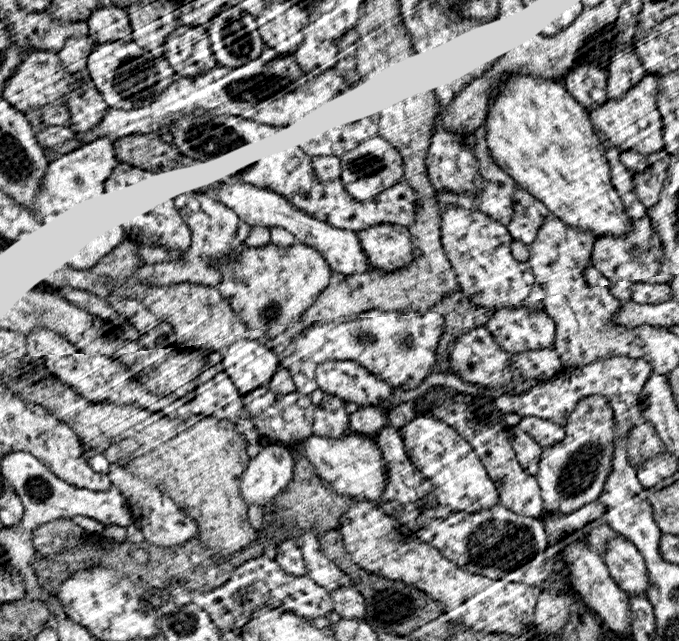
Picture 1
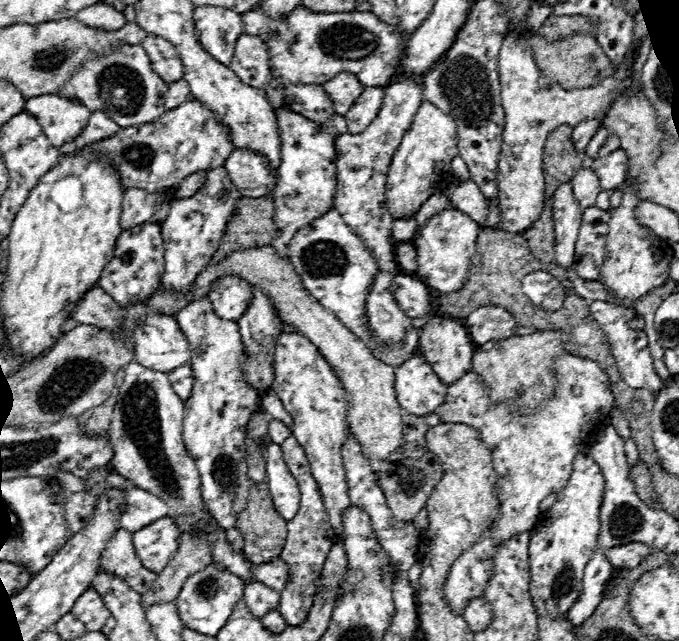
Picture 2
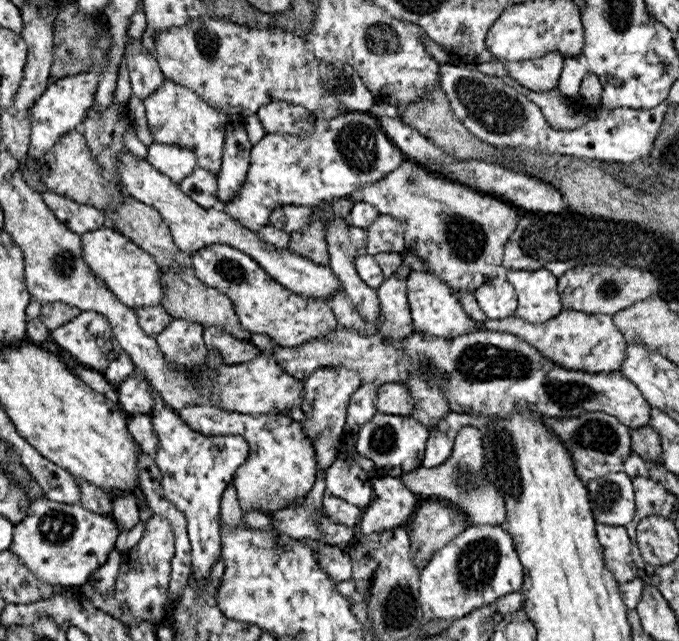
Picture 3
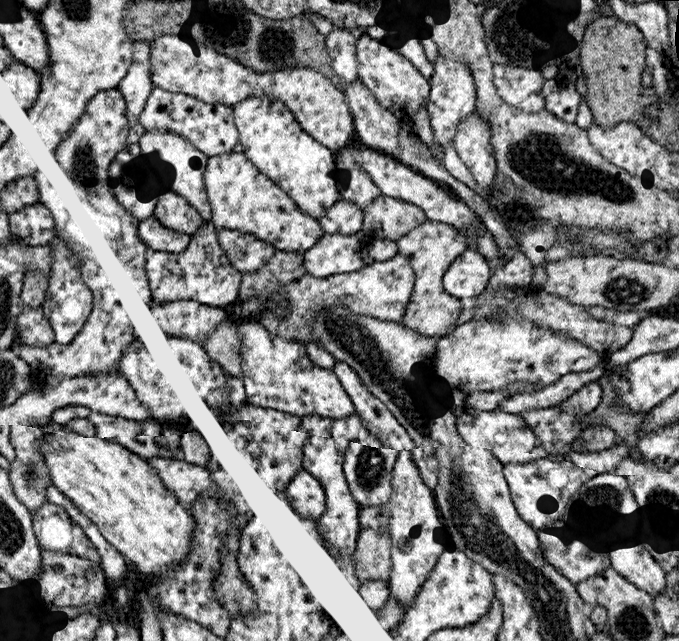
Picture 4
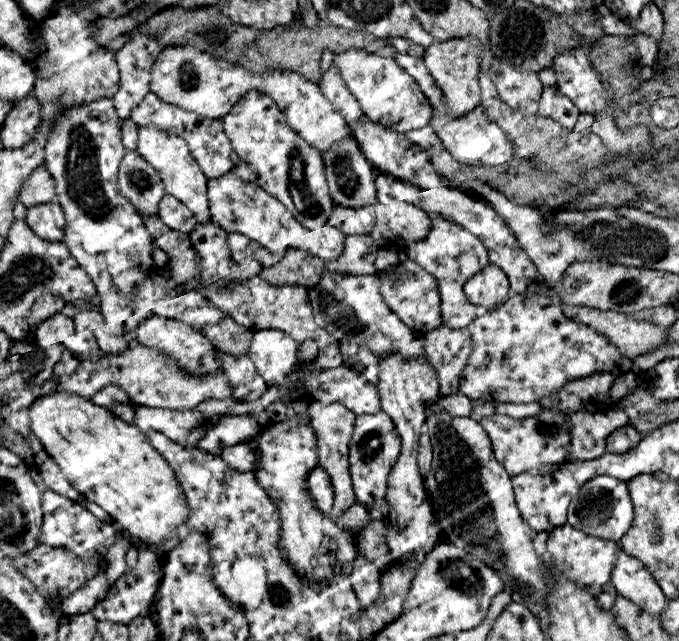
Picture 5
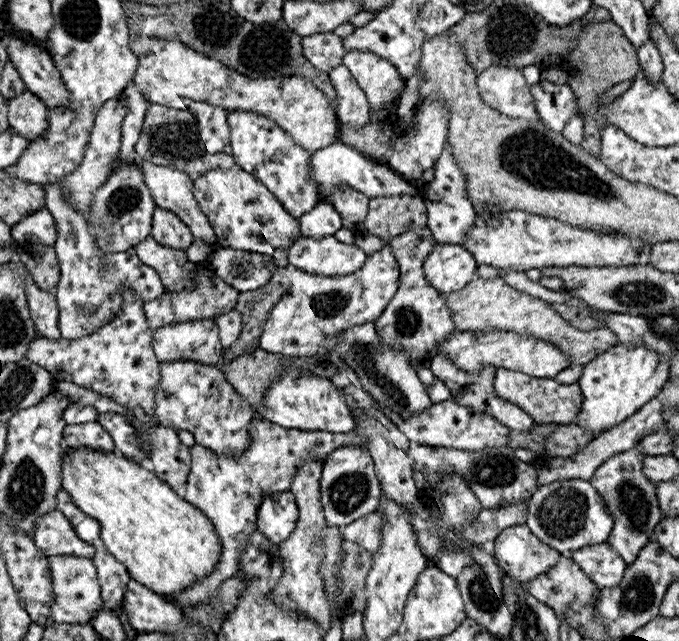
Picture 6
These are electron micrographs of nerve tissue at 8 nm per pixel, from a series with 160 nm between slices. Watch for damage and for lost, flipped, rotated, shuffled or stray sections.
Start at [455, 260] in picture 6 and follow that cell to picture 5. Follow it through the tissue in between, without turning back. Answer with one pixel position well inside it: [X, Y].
[487, 289]

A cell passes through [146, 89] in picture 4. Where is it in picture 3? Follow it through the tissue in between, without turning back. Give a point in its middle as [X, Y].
[166, 4]

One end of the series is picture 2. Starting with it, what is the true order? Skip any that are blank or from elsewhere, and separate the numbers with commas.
2, 1, 6, 4, 5, 3

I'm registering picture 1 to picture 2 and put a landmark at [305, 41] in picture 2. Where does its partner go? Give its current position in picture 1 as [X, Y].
[619, 418]

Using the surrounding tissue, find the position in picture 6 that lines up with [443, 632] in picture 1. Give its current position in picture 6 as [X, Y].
[207, 33]

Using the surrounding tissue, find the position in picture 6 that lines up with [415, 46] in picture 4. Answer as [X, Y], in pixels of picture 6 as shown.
[409, 46]

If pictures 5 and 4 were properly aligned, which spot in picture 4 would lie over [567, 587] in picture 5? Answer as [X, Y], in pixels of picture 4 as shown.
[581, 581]

